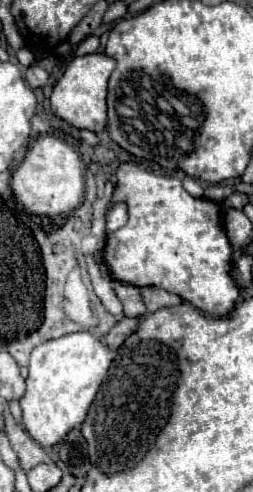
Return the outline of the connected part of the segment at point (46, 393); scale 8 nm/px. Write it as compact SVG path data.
M81 330L39 344L31 352L27 390L19 404L23 410L23 426L41 446L59 444L69 430L83 424L89 406L109 370L113 352L91 332Z

